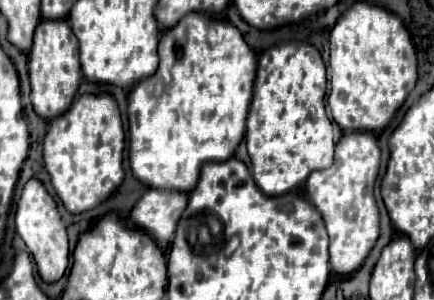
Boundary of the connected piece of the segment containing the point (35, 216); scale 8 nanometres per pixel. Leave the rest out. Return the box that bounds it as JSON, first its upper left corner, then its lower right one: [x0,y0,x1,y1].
[16,179,70,283]

